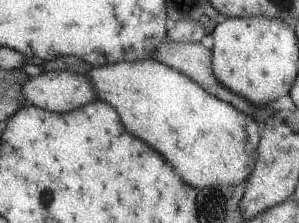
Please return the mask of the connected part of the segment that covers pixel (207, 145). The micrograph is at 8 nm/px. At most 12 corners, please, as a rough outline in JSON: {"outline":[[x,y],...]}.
{"outline":[[152,58],[97,100],[198,190],[244,184],[261,124]]}

